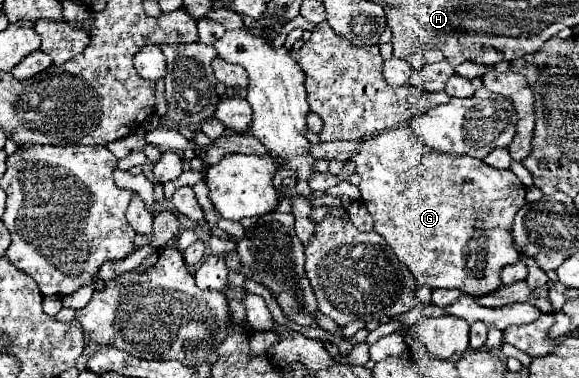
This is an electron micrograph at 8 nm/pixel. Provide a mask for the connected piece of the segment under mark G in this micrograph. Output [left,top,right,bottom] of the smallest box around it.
[347,125,525,297]

